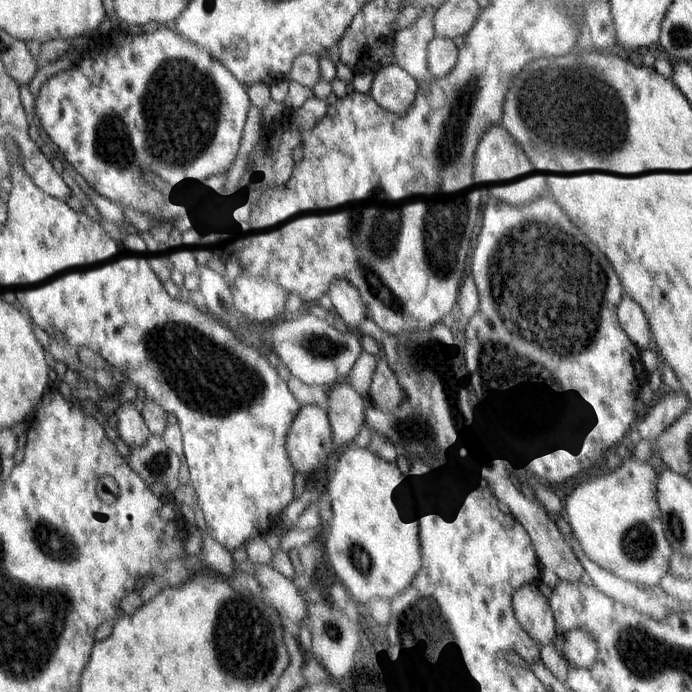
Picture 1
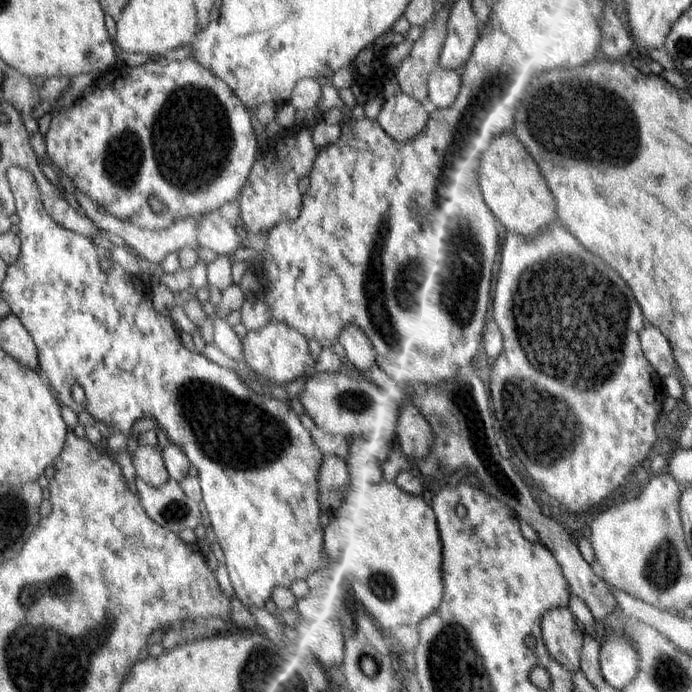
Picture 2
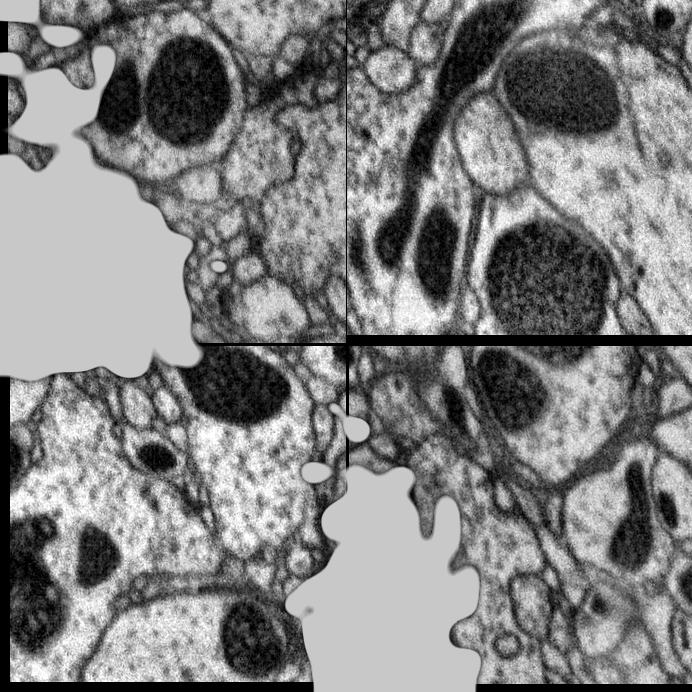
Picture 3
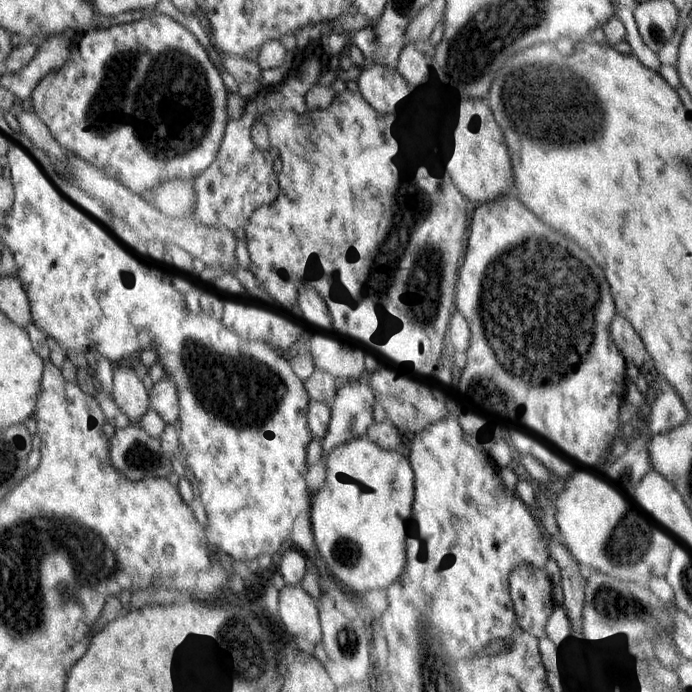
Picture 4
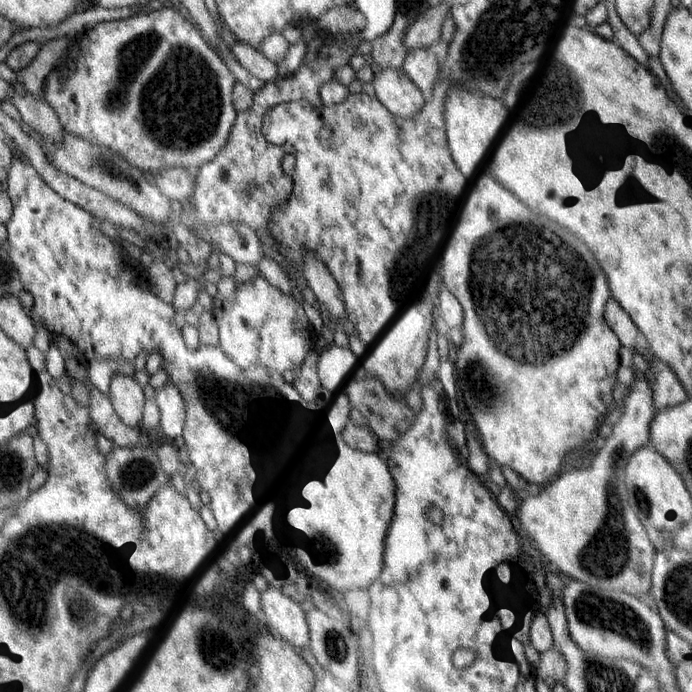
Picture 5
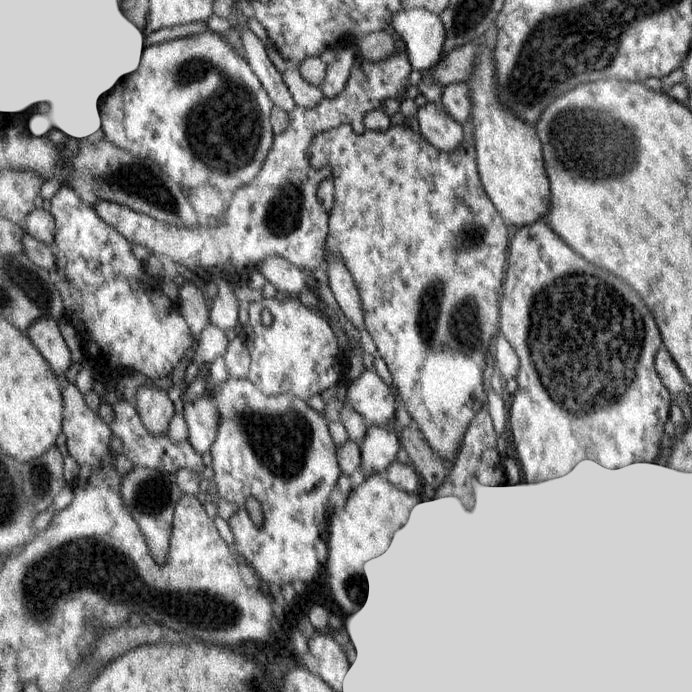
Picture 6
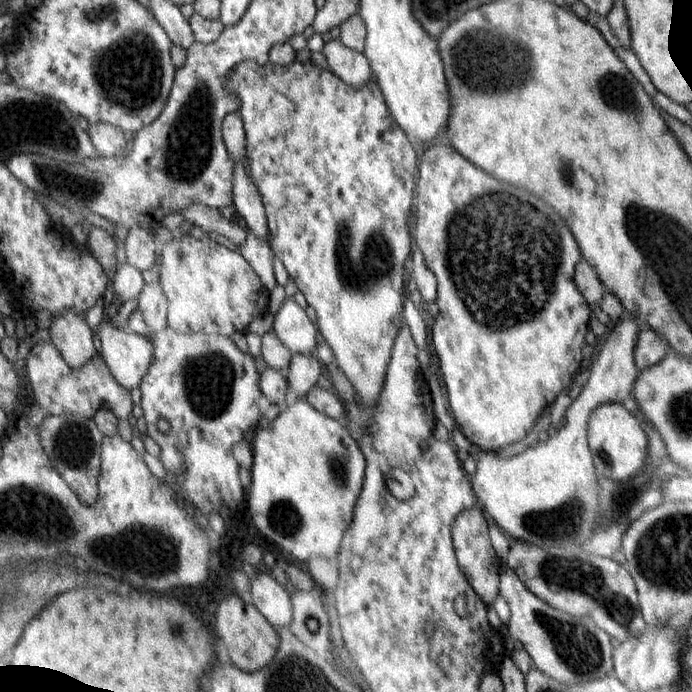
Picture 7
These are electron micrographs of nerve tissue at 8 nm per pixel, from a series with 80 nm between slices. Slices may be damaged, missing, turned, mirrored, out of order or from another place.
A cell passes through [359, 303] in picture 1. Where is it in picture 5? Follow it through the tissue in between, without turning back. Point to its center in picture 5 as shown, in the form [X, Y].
[320, 279]

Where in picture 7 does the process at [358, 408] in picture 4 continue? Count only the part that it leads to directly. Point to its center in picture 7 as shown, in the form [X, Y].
[304, 370]

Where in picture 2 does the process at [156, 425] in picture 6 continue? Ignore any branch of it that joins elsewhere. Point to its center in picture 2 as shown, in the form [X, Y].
[149, 465]

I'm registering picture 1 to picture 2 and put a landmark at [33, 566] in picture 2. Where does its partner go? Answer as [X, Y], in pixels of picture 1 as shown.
[9, 515]

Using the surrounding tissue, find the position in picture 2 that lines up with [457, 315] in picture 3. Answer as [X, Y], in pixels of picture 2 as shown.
[478, 350]

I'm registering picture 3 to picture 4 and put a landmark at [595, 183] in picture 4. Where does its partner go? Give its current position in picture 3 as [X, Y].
[599, 166]

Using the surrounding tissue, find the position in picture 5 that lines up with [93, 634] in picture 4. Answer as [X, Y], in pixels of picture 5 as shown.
[112, 651]

